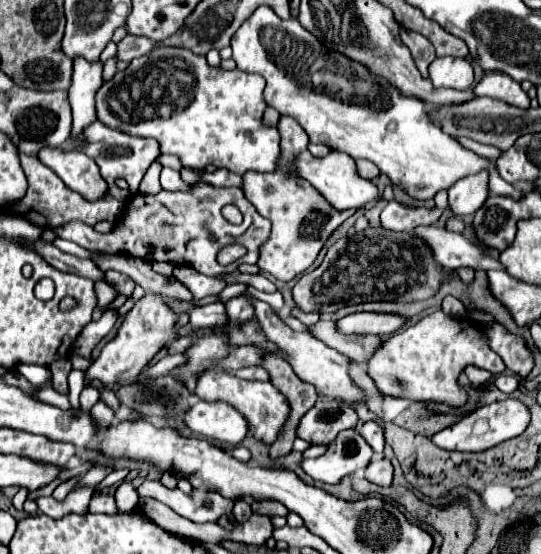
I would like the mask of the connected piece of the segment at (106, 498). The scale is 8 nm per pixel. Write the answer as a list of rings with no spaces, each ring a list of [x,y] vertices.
[[[119,481],[113,484],[113,486],[104,488],[99,494],[95,494],[95,496],[91,498],[91,504],[89,504],[89,513],[109,515],[120,514],[115,506],[114,495],[112,492],[115,492],[123,482],[124,481]]]

